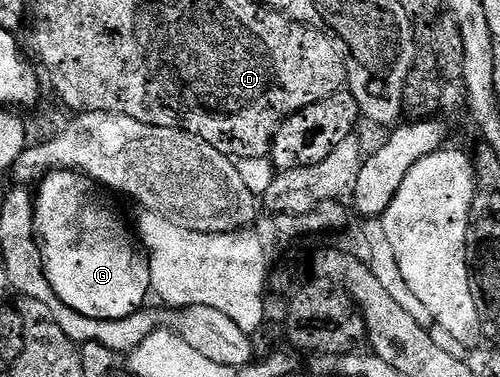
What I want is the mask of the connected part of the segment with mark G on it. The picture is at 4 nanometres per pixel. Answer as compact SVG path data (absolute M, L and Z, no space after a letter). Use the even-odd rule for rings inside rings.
M56 169L46 174L35 189L33 222L37 228L37 243L41 247L45 277L55 295L59 295L61 302L79 315L100 321L114 321L131 316L148 302L145 300L151 297L149 263L131 229L129 234L124 219L111 206L101 205L98 209L93 209L93 197L89 194L89 187L90 179L79 172Z

